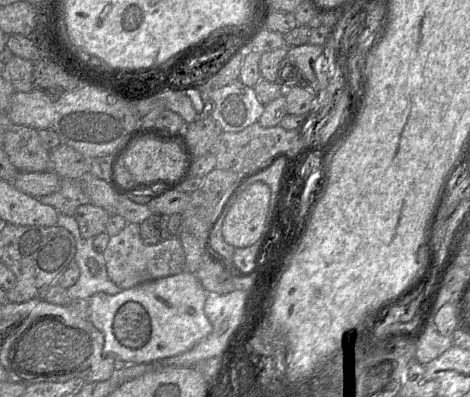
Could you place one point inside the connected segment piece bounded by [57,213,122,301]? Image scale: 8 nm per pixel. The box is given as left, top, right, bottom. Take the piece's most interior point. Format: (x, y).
(93, 278)

